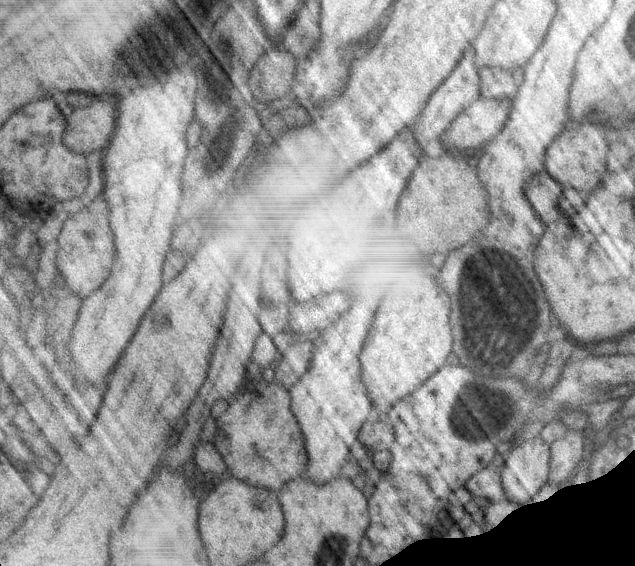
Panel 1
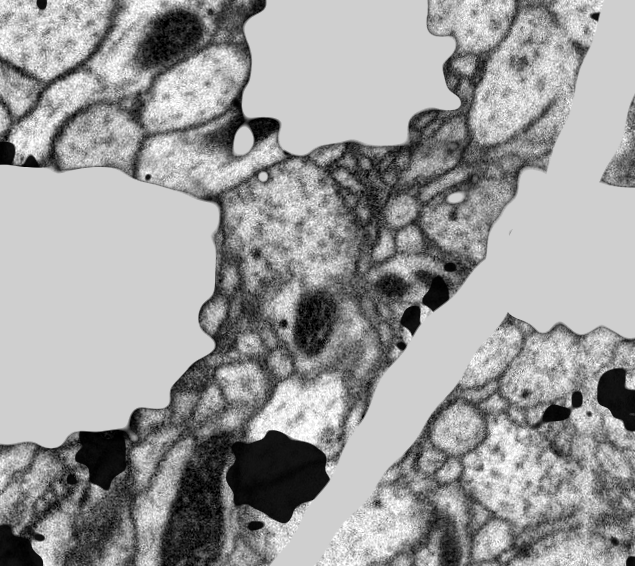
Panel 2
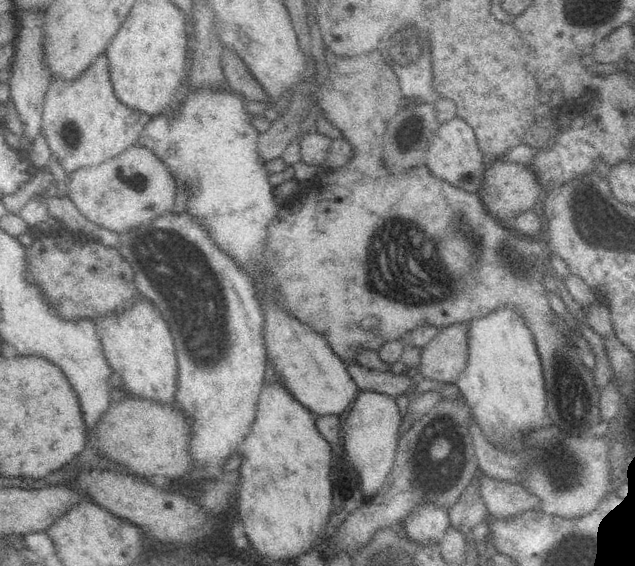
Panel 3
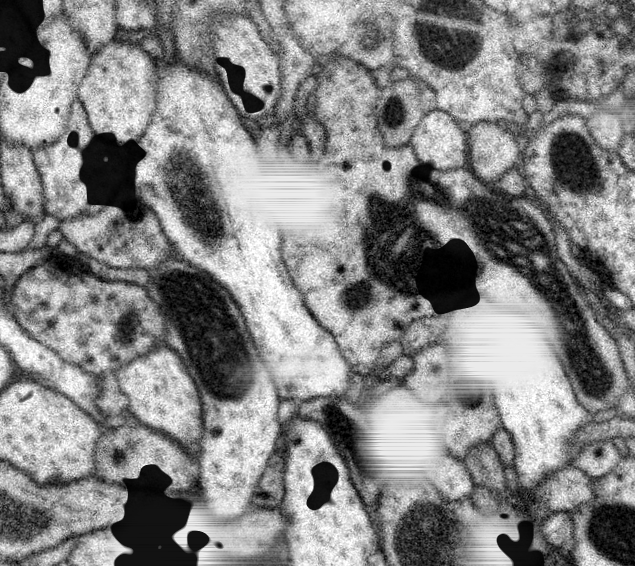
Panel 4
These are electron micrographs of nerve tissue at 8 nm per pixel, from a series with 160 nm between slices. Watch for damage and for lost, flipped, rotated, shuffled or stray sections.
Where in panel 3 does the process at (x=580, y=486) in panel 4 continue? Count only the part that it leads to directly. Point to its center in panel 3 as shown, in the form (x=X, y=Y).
(x=503, y=500)

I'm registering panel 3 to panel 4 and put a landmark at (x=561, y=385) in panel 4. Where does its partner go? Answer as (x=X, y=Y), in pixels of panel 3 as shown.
(x=545, y=417)

